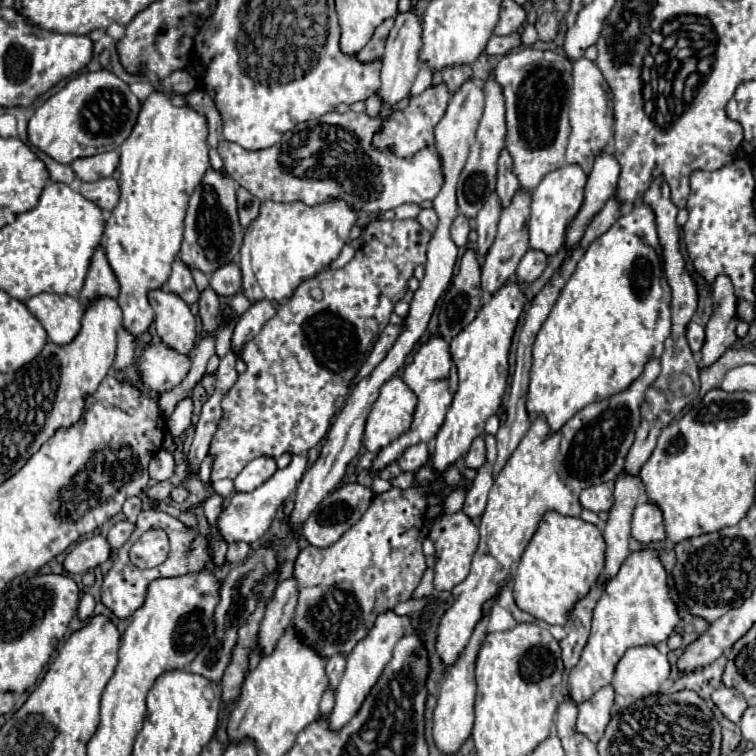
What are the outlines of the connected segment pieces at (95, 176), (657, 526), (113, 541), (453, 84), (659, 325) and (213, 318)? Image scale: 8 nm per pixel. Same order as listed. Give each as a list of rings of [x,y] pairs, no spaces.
[[[116,151],[100,153],[100,155],[94,155],[94,157],[76,159],[72,163],[72,169],[74,169],[76,177],[80,181],[86,181],[86,183],[104,179],[104,177],[112,177],[116,167],[118,167],[118,153]]]
[[[648,501],[636,505],[630,523],[632,523],[632,537],[642,547],[648,547],[650,543],[666,539],[664,523],[662,523],[662,511]]]
[[[118,521],[118,523],[114,523],[112,529],[110,529],[108,535],[106,535],[106,541],[110,543],[110,549],[112,549],[112,551],[120,549],[120,547],[128,541],[128,537],[130,537],[132,531],[134,531],[134,525],[128,523],[128,521]]]
[[[462,65],[462,67],[444,69],[444,71],[442,71],[442,77],[444,77],[444,83],[446,83],[448,91],[454,95],[454,91],[458,91],[458,87],[462,87],[462,83],[470,81],[474,75],[472,75],[470,65]]]
[[[648,205],[632,207],[622,215],[602,237],[598,237],[578,261],[576,271],[566,281],[560,297],[556,299],[546,323],[542,325],[534,349],[530,385],[526,397],[526,411],[540,413],[550,433],[560,431],[582,407],[622,393],[634,379],[638,379],[650,359],[658,359],[664,351],[664,341],[670,335],[670,287],[666,283],[664,265],[658,249],[658,235],[654,213]]]
[[[206,289],[200,293],[200,319],[202,319],[202,331],[204,333],[214,333],[218,329],[218,319],[220,319],[220,301],[218,295],[212,289]]]

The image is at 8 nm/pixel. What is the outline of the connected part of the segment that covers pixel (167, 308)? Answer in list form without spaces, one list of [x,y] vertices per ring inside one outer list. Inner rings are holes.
[[[164,289],[150,291],[148,299],[156,311],[154,325],[162,343],[182,355],[190,355],[198,337],[190,307],[178,295]]]

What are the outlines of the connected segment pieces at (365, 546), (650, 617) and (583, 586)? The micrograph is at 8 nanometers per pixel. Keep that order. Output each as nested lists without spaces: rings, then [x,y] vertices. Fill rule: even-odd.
[[[452,465],[444,479],[448,481],[448,489],[442,495],[428,493],[426,483],[434,479],[434,469],[422,467],[416,473],[418,485],[412,489],[396,489],[392,487],[386,493],[374,495],[374,501],[370,503],[368,511],[362,515],[360,521],[356,521],[334,545],[326,549],[306,547],[298,553],[298,559],[294,563],[294,579],[298,583],[298,605],[292,619],[296,635],[302,639],[306,647],[310,647],[314,653],[322,655],[322,659],[330,659],[330,655],[350,655],[350,651],[368,635],[368,631],[374,627],[376,617],[394,609],[402,599],[410,599],[412,591],[418,587],[424,571],[426,571],[426,559],[422,555],[422,541],[428,537],[428,531],[434,523],[434,517],[440,515],[440,497],[448,495],[452,489],[456,489],[464,477],[456,465]]]
[[[652,549],[630,553],[628,559],[622,563],[620,571],[616,573],[616,577],[608,581],[602,597],[594,607],[590,639],[576,667],[568,673],[570,699],[574,699],[574,703],[578,705],[590,699],[594,691],[600,691],[602,687],[612,683],[612,671],[630,647],[658,645],[660,641],[666,641],[670,637],[676,625],[678,611],[672,599],[668,597],[666,571],[658,561],[658,553]]]
[[[548,511],[530,539],[528,547],[522,553],[522,559],[518,563],[518,569],[514,573],[514,599],[518,607],[530,615],[534,615],[540,621],[546,621],[548,625],[564,625],[568,621],[570,611],[574,605],[588,595],[590,587],[598,581],[598,577],[604,571],[604,551],[606,543],[600,533],[600,529],[592,523],[582,521],[580,517],[564,517],[556,511]]]

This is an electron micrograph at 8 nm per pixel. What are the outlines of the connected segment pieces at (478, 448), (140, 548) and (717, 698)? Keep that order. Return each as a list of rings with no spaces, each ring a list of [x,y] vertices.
[[[484,437],[474,439],[470,451],[464,457],[464,465],[472,469],[480,469],[486,463],[486,447],[484,447]]]
[[[157,528],[145,532],[131,547],[130,561],[140,569],[150,569],[166,561],[170,543],[164,530]]]
[[[718,687],[712,693],[712,701],[724,713],[724,717],[728,717],[734,723],[740,721],[742,713],[748,707],[746,705],[746,699],[742,697],[742,693],[740,691],[734,691],[734,689],[728,689],[728,687]]]

